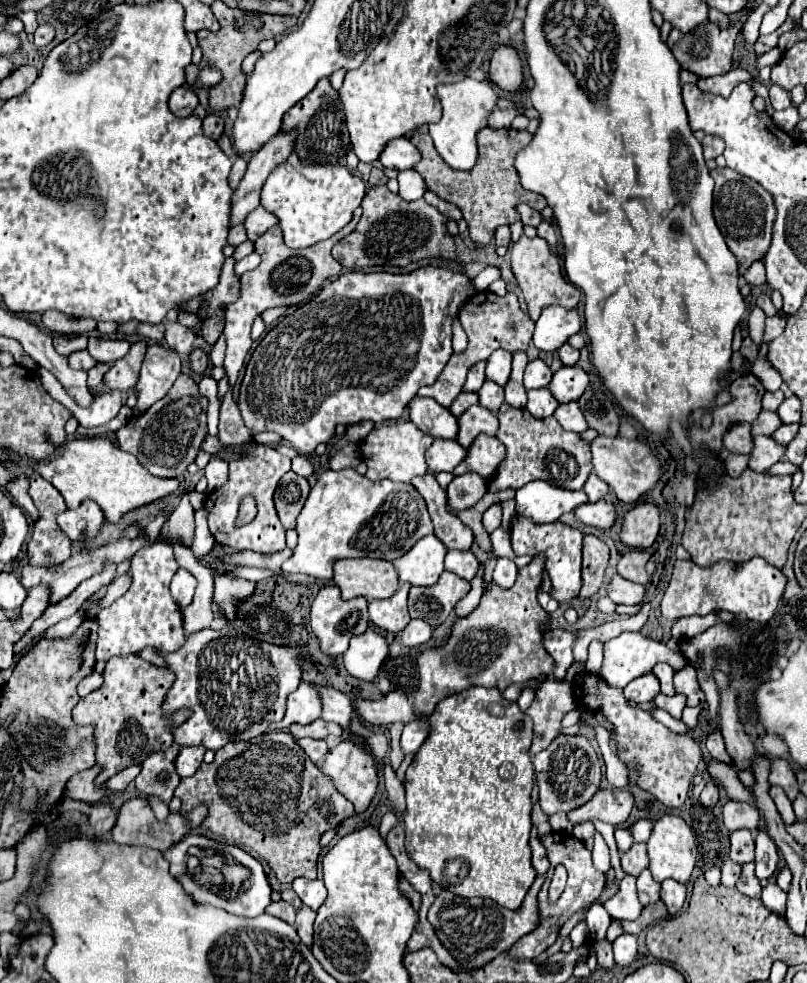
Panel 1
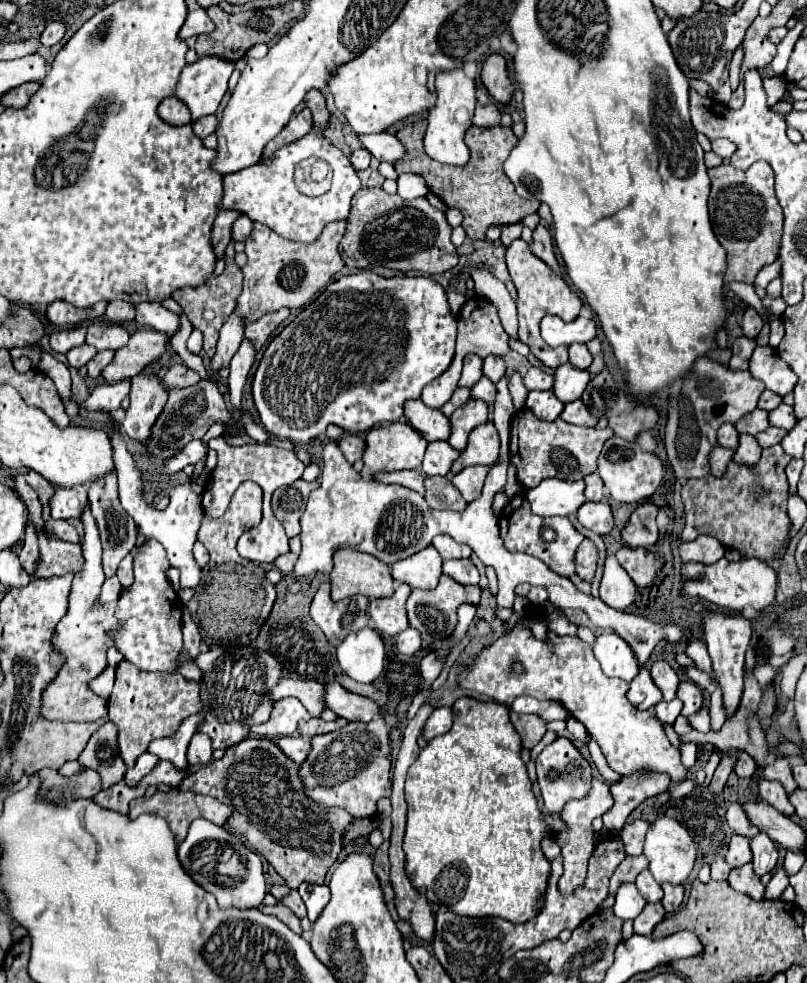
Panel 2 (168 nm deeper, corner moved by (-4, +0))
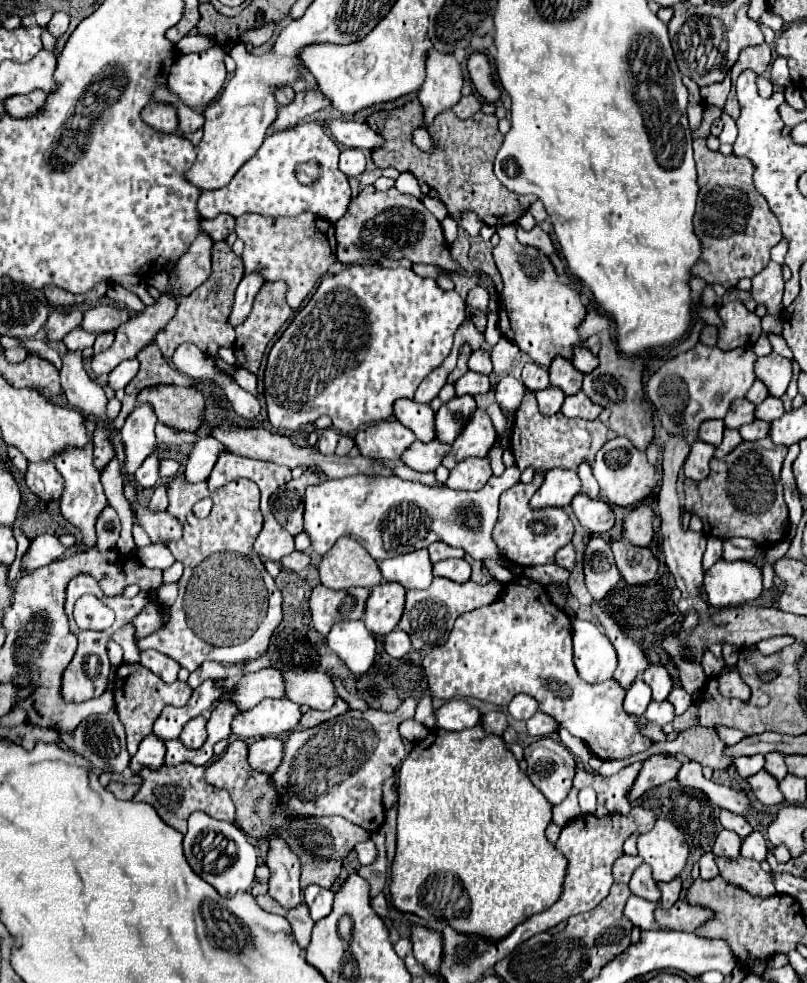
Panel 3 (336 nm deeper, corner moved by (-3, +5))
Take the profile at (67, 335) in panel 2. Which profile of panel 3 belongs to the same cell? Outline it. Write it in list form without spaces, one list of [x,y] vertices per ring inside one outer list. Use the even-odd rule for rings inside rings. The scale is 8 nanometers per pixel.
[[[53,310],[45,322],[45,334],[47,334],[47,340],[51,342],[61,342],[63,336],[67,336],[69,332],[73,332],[75,328],[81,326],[81,320],[83,320],[83,314],[79,310],[73,310],[69,314],[63,314],[63,312],[57,312]]]

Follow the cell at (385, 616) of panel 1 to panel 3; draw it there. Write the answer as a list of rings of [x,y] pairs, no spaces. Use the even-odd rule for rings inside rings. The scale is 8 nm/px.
[[[383,582],[371,590],[365,610],[365,626],[373,634],[389,634],[397,628],[405,606],[405,588],[397,582]]]

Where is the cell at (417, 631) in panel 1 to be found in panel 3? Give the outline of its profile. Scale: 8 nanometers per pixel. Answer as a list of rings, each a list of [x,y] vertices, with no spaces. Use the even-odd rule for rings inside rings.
[[[399,628],[389,632],[385,636],[385,650],[391,658],[401,658],[405,656],[409,650],[411,650],[411,640],[409,640],[409,634],[407,632],[401,632]]]

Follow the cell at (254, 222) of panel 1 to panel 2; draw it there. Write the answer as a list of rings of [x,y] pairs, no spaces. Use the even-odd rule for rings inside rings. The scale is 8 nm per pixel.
[[[240,215],[232,223],[232,241],[246,241],[246,237],[250,235],[250,229],[252,229],[252,221],[246,215]]]

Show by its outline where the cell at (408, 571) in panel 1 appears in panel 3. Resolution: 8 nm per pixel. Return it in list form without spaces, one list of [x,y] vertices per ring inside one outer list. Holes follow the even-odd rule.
[[[417,550],[411,554],[395,556],[379,562],[381,574],[387,582],[399,582],[409,588],[429,588],[433,580],[433,564],[429,560],[429,550]]]

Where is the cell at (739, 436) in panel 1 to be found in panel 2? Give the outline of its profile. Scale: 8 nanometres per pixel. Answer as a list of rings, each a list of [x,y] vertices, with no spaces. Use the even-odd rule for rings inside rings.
[[[726,423],[718,429],[718,445],[720,447],[728,447],[728,449],[736,449],[738,447],[738,431],[734,429],[732,423]]]

